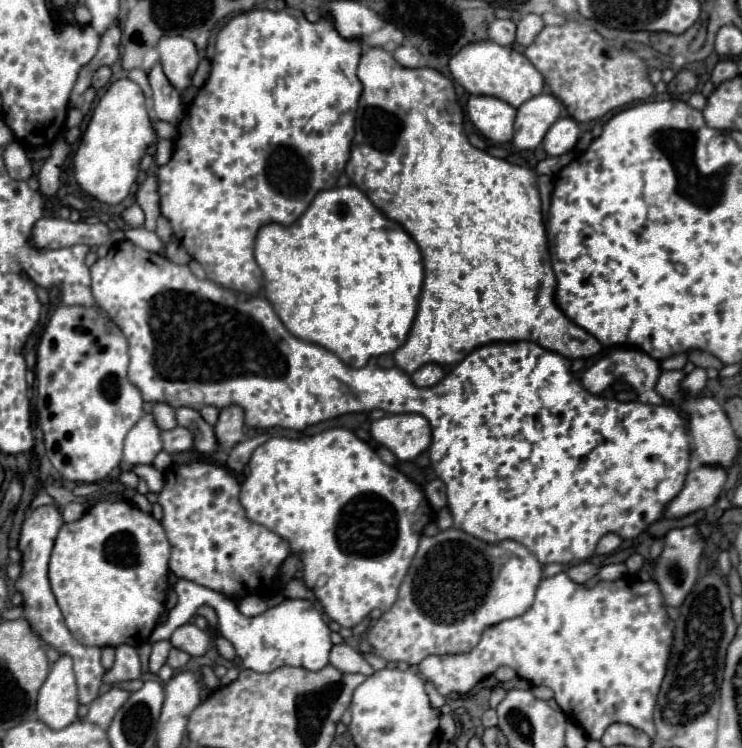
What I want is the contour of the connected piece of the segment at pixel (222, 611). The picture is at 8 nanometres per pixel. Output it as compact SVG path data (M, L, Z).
M177 580L175 592L179 596L177 606L169 612L169 618L165 624L159 624L155 632L151 634L149 642L157 640L169 640L175 628L187 624L195 610L199 606L211 606L217 612L217 628L219 632L233 644L235 654L241 658L243 668L253 670L253 672L273 672L281 666L299 666L305 670L321 670L329 664L329 654L333 648L331 642L331 630L325 624L321 610L309 602L309 600L291 600L285 598L281 604L265 610L259 616L247 618L237 610L237 604L205 586L199 586L189 580Z

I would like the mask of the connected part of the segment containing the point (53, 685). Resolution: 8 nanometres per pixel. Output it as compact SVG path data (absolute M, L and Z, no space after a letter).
M63 654L51 666L51 672L39 690L37 716L53 730L61 730L63 726L69 726L77 720L77 710L79 700L73 674L73 660Z

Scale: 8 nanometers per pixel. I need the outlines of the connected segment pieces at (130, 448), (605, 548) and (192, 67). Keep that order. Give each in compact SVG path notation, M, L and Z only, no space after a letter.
M143 414L143 418L129 430L125 438L123 466L131 470L135 464L151 464L161 448L161 430L155 424L155 416Z
M605 534L599 544L597 544L597 554L611 554L613 550L617 550L621 546L621 538L617 534Z
M167 36L159 40L157 50L167 80L177 90L185 90L191 84L191 76L195 74L199 64L199 54L195 44L189 38Z

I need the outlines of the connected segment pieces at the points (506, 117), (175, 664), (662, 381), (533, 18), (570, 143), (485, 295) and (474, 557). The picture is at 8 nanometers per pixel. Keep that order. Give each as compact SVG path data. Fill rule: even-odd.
M469 96L467 116L475 128L489 140L505 144L513 138L515 108L495 96Z
M171 648L171 652L169 652L169 658L167 658L167 664L171 666L171 668L183 668L185 664L189 662L189 654L187 652L183 652L183 650L179 650L179 648Z
M681 370L661 372L655 390L657 390L665 400L679 400L679 398L681 398L681 390L679 390L681 378L683 378L683 372L681 372Z
M527 14L521 18L521 22L517 24L517 44L521 46L529 46L537 36L539 32L543 30L543 20L541 16L537 14Z
M559 118L543 138L543 148L549 156L561 156L575 148L579 140L579 126L573 118Z
M363 48L357 78L363 84L363 92L357 106L355 138L345 174L375 208L409 232L425 264L419 310L407 342L393 354L395 364L403 372L413 374L427 362L441 366L459 364L471 350L489 342L527 338L571 360L595 356L603 346L591 334L587 340L587 332L567 320L553 302L557 280L549 264L535 172L527 166L493 158L469 144L463 130L463 108L459 104L451 108L457 102L453 82L437 70L405 68L383 48Z
M449 528L435 536L423 536L419 550L411 562L411 568L399 588L397 602L377 620L367 632L367 640L373 646L373 654L387 662L419 664L431 654L459 654L471 650L483 630L501 620L525 614L535 598L535 590L543 576L543 564L515 540L503 540L499 544L487 544L467 532Z

